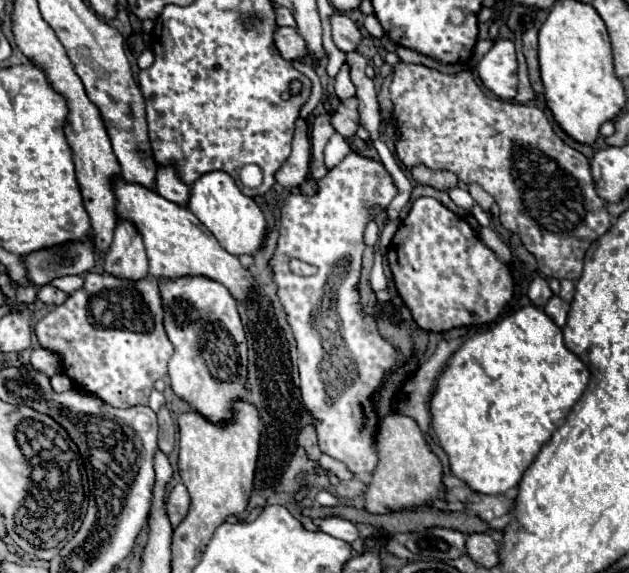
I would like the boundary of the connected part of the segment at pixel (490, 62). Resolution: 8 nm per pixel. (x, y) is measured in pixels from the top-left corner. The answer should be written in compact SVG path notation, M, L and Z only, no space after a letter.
M497 39L489 53L477 63L477 73L485 87L501 99L513 99L517 93L517 57L511 39Z

